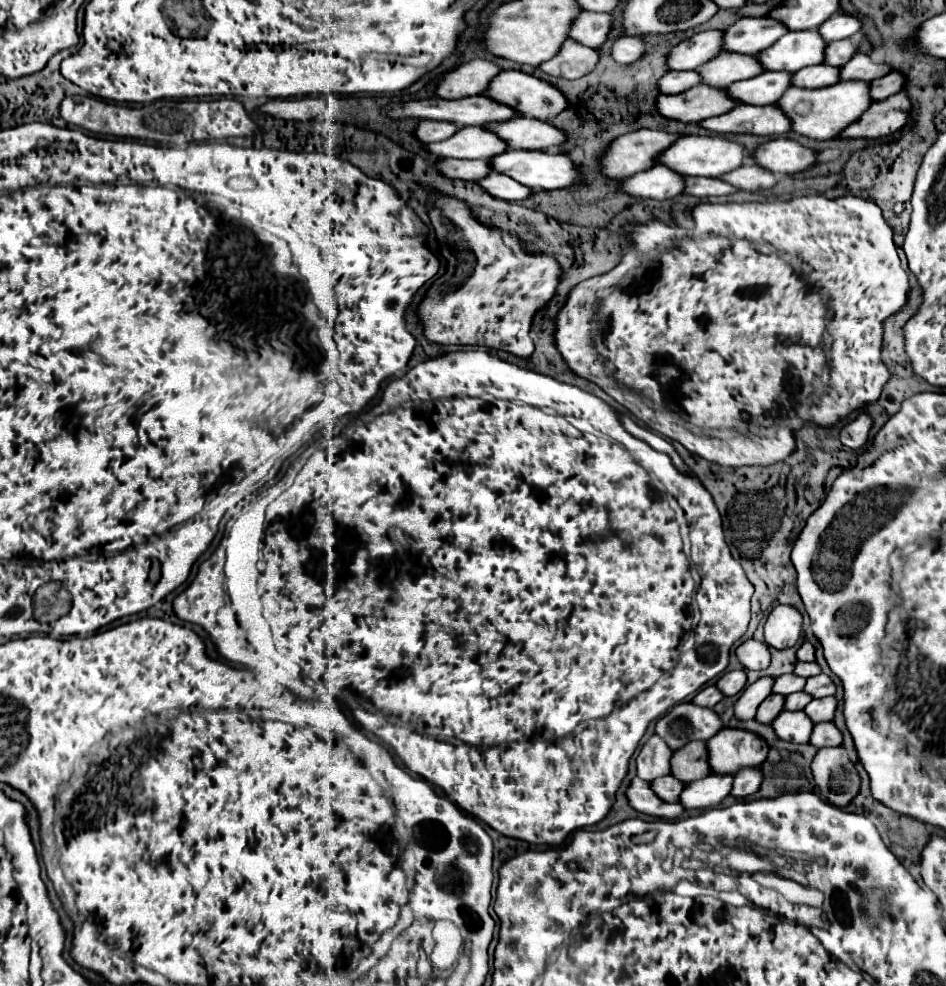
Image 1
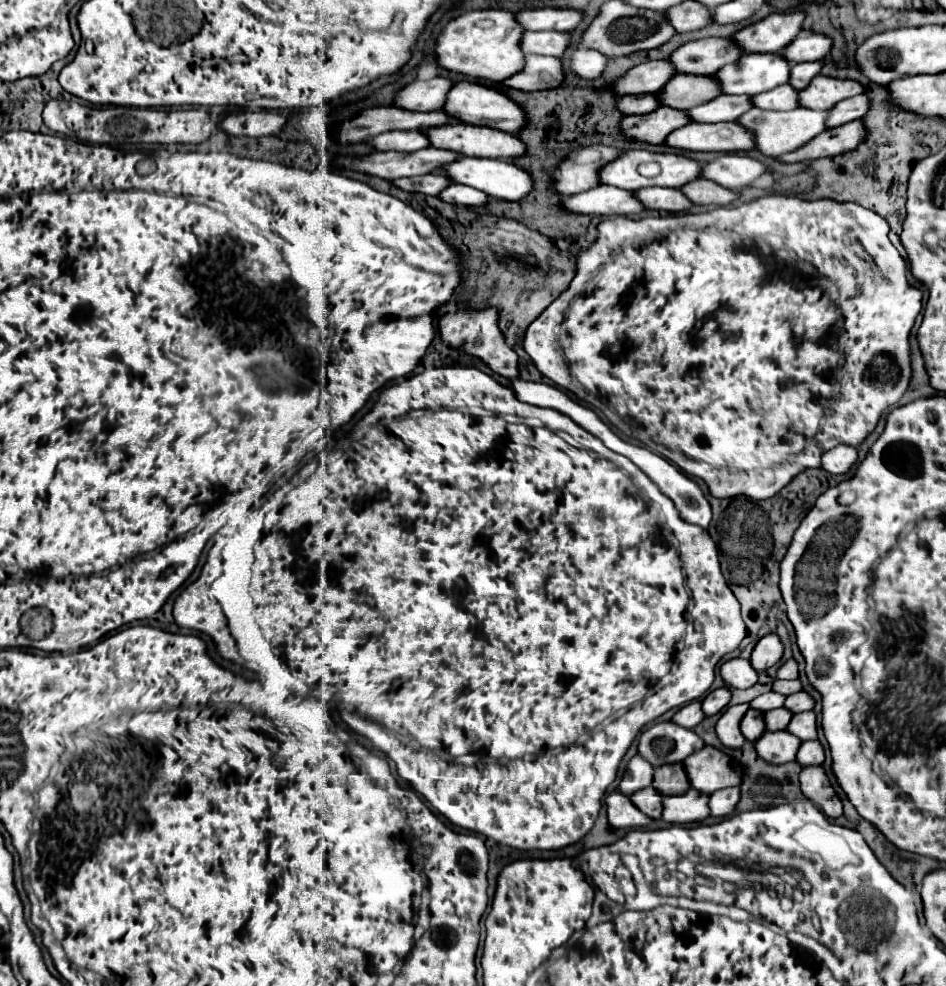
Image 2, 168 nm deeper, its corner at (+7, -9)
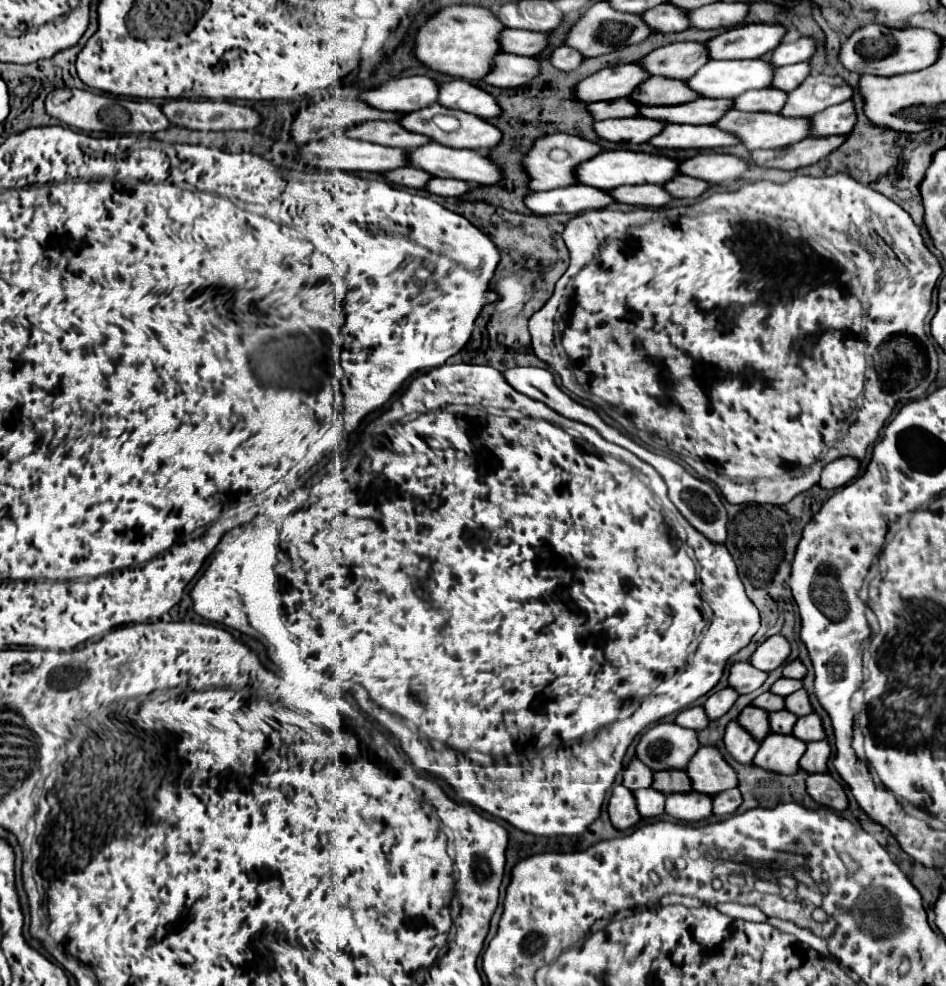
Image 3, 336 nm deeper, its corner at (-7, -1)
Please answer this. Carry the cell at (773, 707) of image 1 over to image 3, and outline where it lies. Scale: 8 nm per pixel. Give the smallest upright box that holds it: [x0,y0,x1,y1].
[737,706,769,742]

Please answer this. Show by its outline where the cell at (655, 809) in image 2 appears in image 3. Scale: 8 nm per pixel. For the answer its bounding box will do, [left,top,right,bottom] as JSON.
[633,788,665,818]

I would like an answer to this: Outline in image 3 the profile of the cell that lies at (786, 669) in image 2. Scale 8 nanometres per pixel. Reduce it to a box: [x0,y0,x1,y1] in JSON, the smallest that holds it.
[783,658,807,680]

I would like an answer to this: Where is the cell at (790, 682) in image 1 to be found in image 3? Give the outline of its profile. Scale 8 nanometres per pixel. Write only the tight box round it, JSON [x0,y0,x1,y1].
[751,692,783,712]

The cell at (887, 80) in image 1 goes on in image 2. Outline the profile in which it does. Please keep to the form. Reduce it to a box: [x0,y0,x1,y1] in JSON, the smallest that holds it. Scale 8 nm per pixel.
[829,94,869,128]

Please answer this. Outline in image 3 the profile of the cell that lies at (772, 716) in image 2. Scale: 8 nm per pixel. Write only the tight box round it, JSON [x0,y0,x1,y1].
[769,710,797,734]

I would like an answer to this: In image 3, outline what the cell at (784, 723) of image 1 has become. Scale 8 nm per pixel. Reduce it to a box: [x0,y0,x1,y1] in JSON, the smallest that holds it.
[755,734,805,776]

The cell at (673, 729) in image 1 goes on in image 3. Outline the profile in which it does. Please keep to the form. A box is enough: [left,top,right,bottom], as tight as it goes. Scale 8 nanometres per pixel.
[637,724,699,770]

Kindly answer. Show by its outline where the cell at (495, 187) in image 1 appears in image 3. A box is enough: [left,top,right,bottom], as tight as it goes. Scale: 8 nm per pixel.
[425,178,469,196]

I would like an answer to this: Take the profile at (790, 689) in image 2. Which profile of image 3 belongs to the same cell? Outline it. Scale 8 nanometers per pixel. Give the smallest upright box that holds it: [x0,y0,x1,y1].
[769,678,803,696]

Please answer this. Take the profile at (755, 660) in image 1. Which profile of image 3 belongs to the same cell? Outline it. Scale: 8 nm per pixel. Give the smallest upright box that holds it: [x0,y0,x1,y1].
[729,662,767,694]

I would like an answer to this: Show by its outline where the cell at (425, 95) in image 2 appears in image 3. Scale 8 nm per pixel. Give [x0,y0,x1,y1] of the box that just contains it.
[355,76,437,112]

